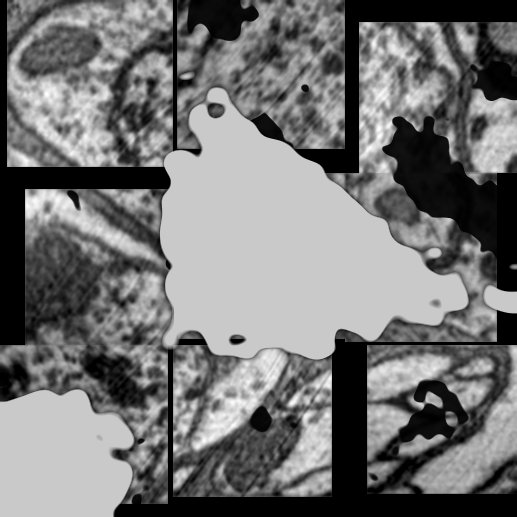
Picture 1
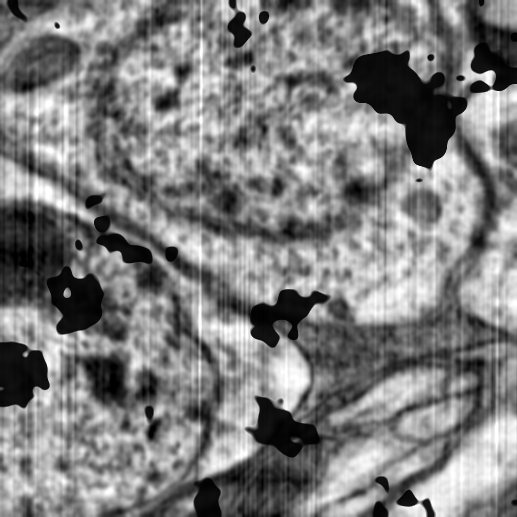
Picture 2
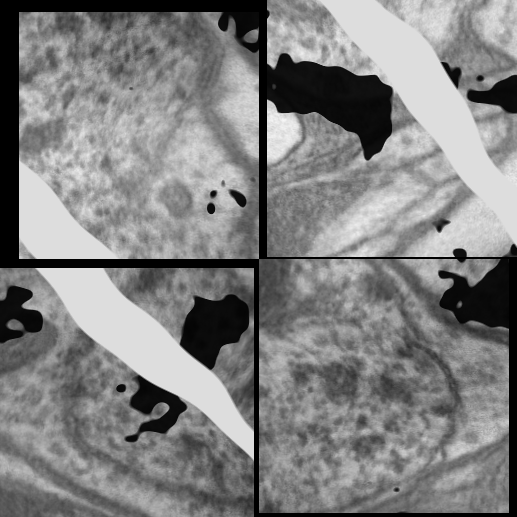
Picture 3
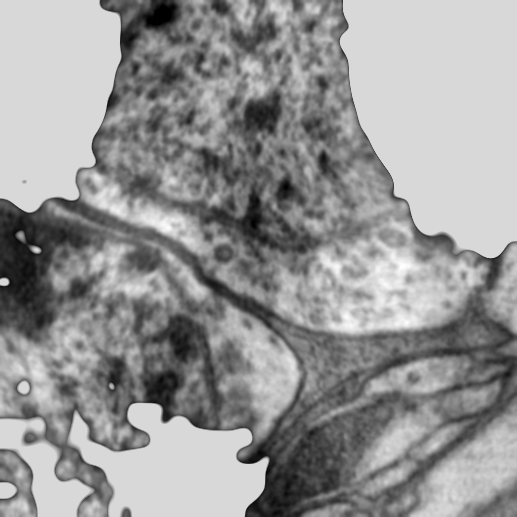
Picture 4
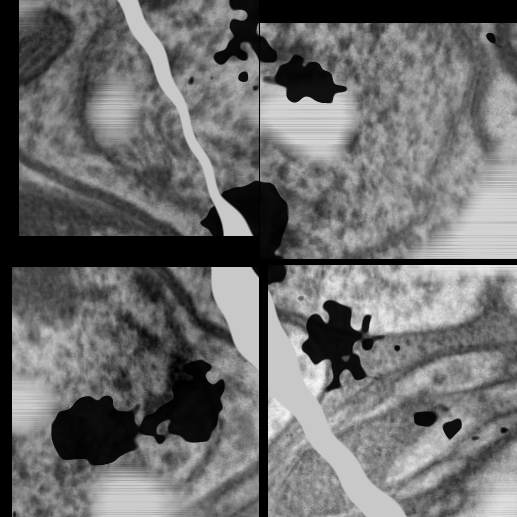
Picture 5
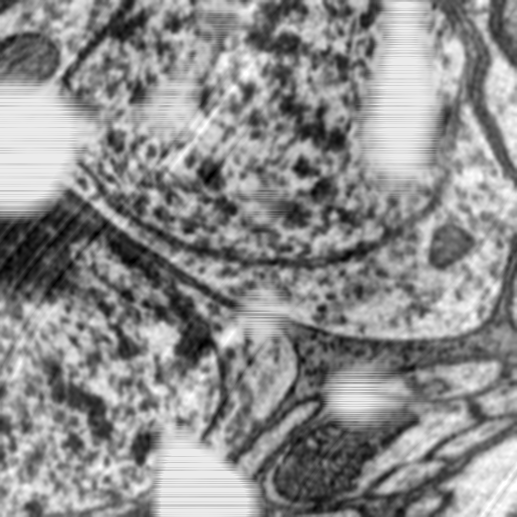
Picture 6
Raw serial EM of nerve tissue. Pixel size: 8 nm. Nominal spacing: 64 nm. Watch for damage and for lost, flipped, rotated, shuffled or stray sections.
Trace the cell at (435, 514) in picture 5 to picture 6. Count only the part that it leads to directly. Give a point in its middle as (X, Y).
(431, 501)

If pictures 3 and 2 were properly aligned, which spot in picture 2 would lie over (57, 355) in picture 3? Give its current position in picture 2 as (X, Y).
(76, 74)

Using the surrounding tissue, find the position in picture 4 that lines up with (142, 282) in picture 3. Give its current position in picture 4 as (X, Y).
(157, 20)

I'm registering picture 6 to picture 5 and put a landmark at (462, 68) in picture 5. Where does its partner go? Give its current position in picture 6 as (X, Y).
(454, 52)

